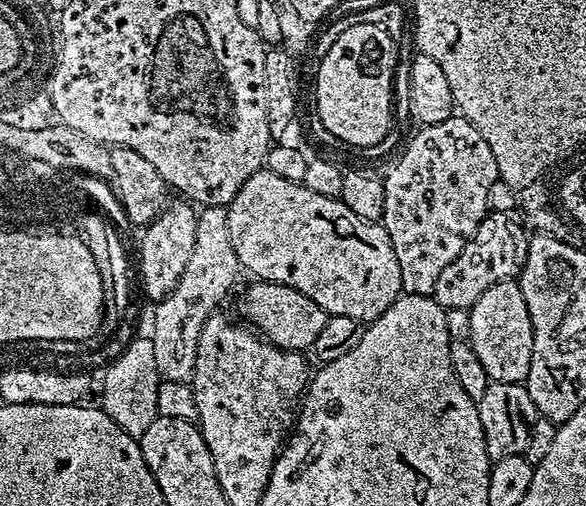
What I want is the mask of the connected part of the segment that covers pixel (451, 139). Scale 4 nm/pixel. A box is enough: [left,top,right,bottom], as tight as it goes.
[379,113,499,296]

